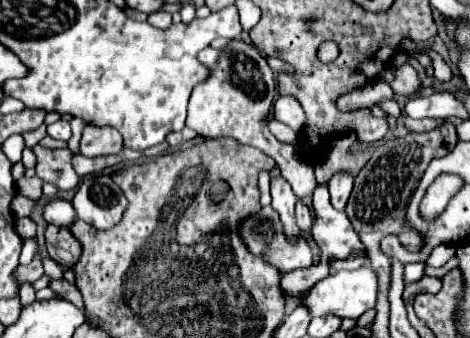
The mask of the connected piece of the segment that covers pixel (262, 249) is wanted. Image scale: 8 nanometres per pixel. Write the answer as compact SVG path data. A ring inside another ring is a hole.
M268 206L268 208L262 208L258 214L250 214L246 216L240 226L238 226L238 236L242 238L242 242L246 244L248 252L254 254L254 256L262 256L266 264L270 266L276 266L280 272L290 272L290 270L296 270L296 268L306 268L312 264L312 252L306 244L304 238L298 240L296 246L288 244L286 236L282 234L282 224L278 220L278 214Z

